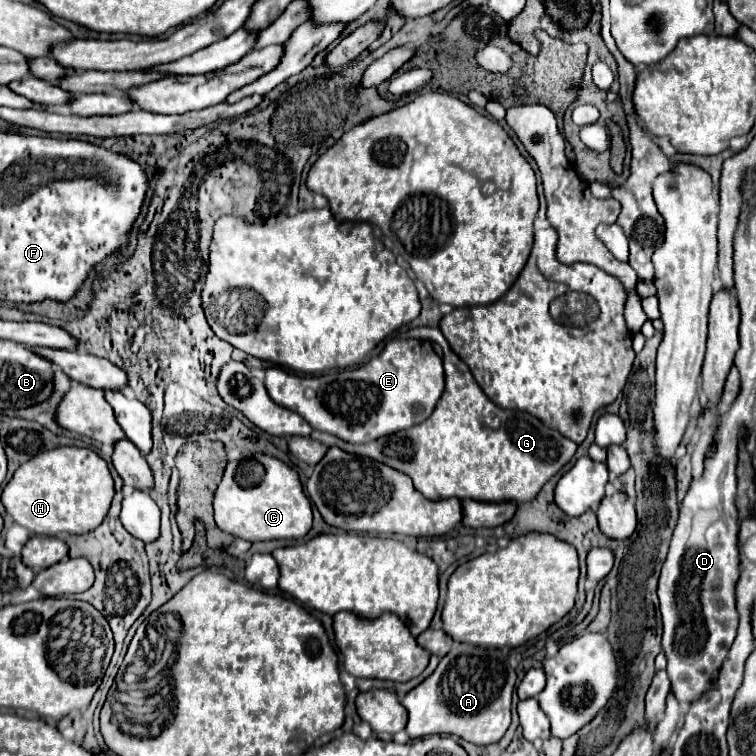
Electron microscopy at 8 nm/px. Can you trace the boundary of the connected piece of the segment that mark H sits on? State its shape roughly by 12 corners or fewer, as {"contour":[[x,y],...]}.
{"contour":[[89,448],[39,452],[1,492],[31,534],[93,532],[113,478]]}

